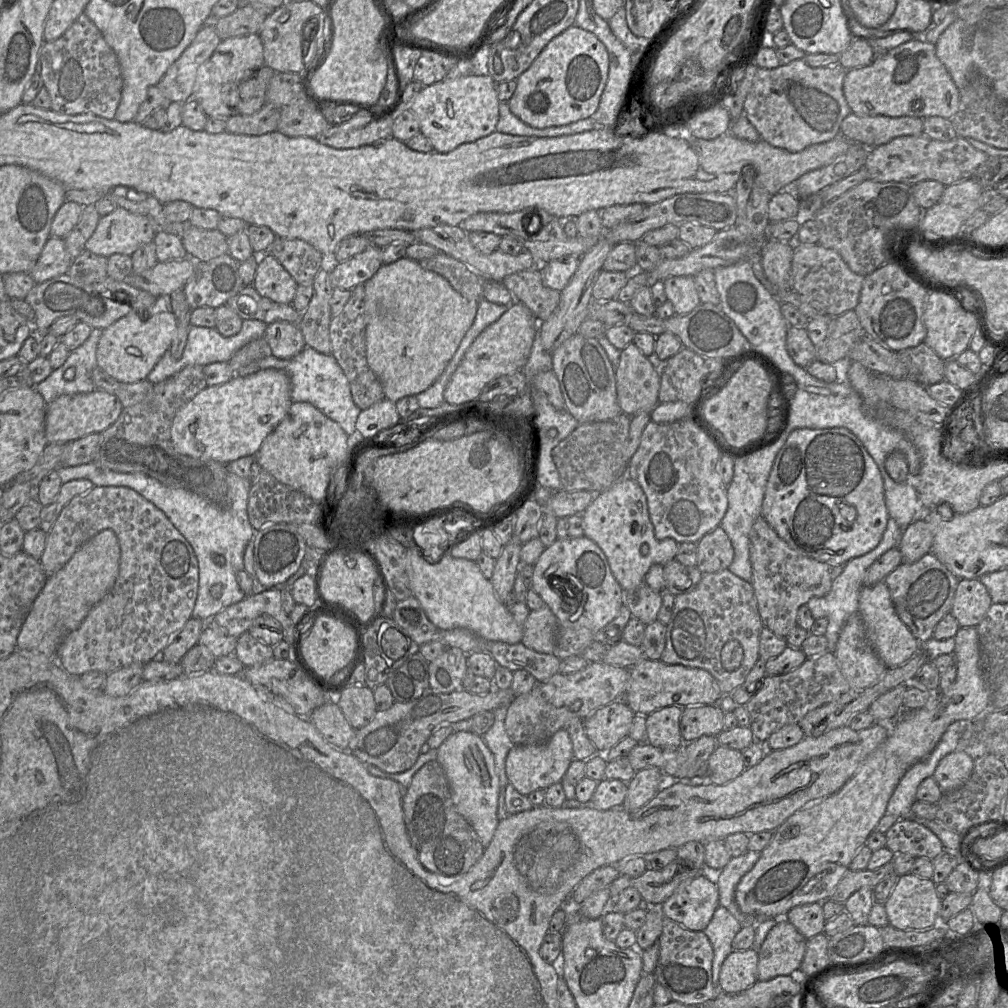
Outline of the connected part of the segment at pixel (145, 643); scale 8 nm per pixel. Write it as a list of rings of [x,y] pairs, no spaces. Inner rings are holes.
[[[93,486],[63,507],[47,534],[40,558],[46,576],[60,570],[86,541],[103,530],[113,531],[118,539],[121,550],[119,572],[113,588],[89,611],[81,625],[65,637],[57,650],[56,660],[71,675],[81,676],[90,671],[108,675],[133,663],[145,665],[156,659],[191,618],[198,595],[198,562],[191,545],[163,511],[124,486]]]

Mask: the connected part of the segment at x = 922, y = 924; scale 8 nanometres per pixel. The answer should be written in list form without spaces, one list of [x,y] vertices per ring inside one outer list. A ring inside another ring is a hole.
[[[907,873],[898,878],[884,907],[889,925],[899,930],[924,930],[940,922],[941,899],[931,879]]]

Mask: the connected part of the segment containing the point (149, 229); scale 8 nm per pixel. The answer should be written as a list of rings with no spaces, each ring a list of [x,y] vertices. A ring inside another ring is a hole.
[[[117,207],[100,217],[93,234],[85,243],[85,249],[106,258],[116,253],[131,256],[141,245],[153,241],[154,237],[155,230],[147,217]]]

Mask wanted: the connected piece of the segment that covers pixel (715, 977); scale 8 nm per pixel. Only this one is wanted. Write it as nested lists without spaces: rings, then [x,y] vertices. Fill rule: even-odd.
[[[719,905],[703,931],[714,951],[712,980],[716,987],[720,987],[719,976],[722,964],[733,951],[732,941],[742,927],[741,923],[725,907]]]

